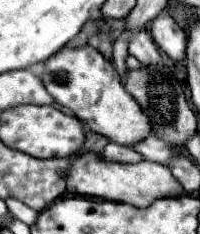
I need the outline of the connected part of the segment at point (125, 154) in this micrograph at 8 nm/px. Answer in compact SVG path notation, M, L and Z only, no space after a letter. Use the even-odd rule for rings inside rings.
M107 143L103 149L103 157L109 161L141 161L143 157L133 149L133 147L125 147L125 145L117 145L117 143Z

